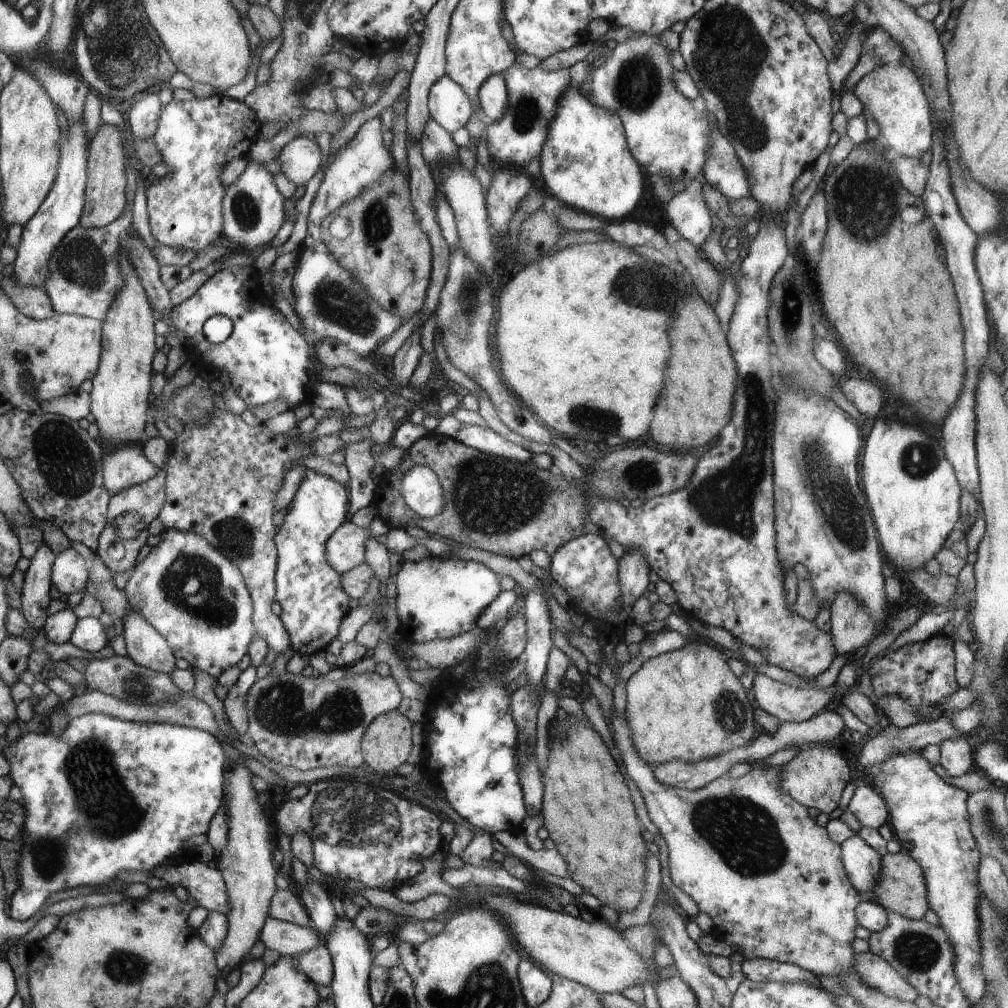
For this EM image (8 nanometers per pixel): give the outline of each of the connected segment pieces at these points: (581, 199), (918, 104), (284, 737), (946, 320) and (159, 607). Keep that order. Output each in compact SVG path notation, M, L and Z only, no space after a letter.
M574 83L572 88L568 88L566 94L564 94L564 98L560 98L560 106L558 106L556 118L552 120L551 129L548 130L548 140L544 142L544 150L543 153L540 154L541 176L542 180L546 183L546 188L550 192L550 195L556 197L563 206L596 216L599 219L606 220L607 223L622 222L626 220L624 216L626 216L626 214L630 216L630 212L636 208L636 204L638 204L638 200L640 200L640 196L642 196L642 190L644 190L644 178L642 178L642 170L640 170L638 164L638 160L635 159L635 156L631 153L630 147L628 146L626 130L619 115L616 114L616 112L606 110L606 108L596 106L596 103L593 103L587 94L580 92L577 84Z
M904 64L879 66L850 91L880 127L880 140L904 158L921 158L932 147L932 116L926 94L916 74Z
M332 667L328 674L322 674L320 676L310 676L306 678L304 674L292 674L292 672L284 672L284 674L270 674L269 672L261 672L258 679L246 696L246 710L248 710L248 734L252 737L254 744L258 752L274 762L274 764L280 764L280 766L292 766L298 770L310 770L315 768L341 766L347 767L348 769L359 769L366 765L366 760L363 759L363 748L362 740L363 736L367 731L367 728L371 723L382 714L386 712L396 710L401 702L402 695L400 686L396 684L396 680L389 676L380 676L374 672L364 672L364 674L352 674L348 672L348 667Z
M870 140L856 145L850 156L836 168L829 169L826 175L828 230L818 262L818 288L824 314L864 374L872 374L884 388L914 404L928 422L942 424L950 406L958 400L956 396L964 382L964 334L952 278L948 268L940 268L944 266L940 258L942 244L932 228L932 220L928 220L926 214L922 222L902 220L902 210L912 204L922 208L924 213L922 198L901 186L896 170L882 152L872 150Z
M164 530L159 536L160 542L151 548L142 562L134 566L134 572L122 592L126 594L132 610L136 610L136 614L140 614L140 618L144 618L167 641L176 659L186 660L190 667L218 679L222 672L236 666L244 654L250 652L248 644L257 634L254 632L255 624L252 624L254 600L250 588L239 566L206 542L206 538L180 530Z

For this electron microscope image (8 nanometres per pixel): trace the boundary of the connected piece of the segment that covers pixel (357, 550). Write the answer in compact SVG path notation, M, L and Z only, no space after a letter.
M374 517L368 528L360 528L351 521L344 523L327 541L328 564L343 574L365 562L366 540L384 534L390 527Z

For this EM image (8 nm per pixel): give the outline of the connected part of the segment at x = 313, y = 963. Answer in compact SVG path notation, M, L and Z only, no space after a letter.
M323 941L316 948L302 952L302 954L292 954L290 958L294 960L296 968L303 970L304 974L312 979L312 982L330 987L332 978L334 978L334 970L330 952Z

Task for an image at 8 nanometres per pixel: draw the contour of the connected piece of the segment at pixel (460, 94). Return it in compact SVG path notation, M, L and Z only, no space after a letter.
M446 75L430 88L428 105L432 120L450 133L463 129L472 116L466 92Z

